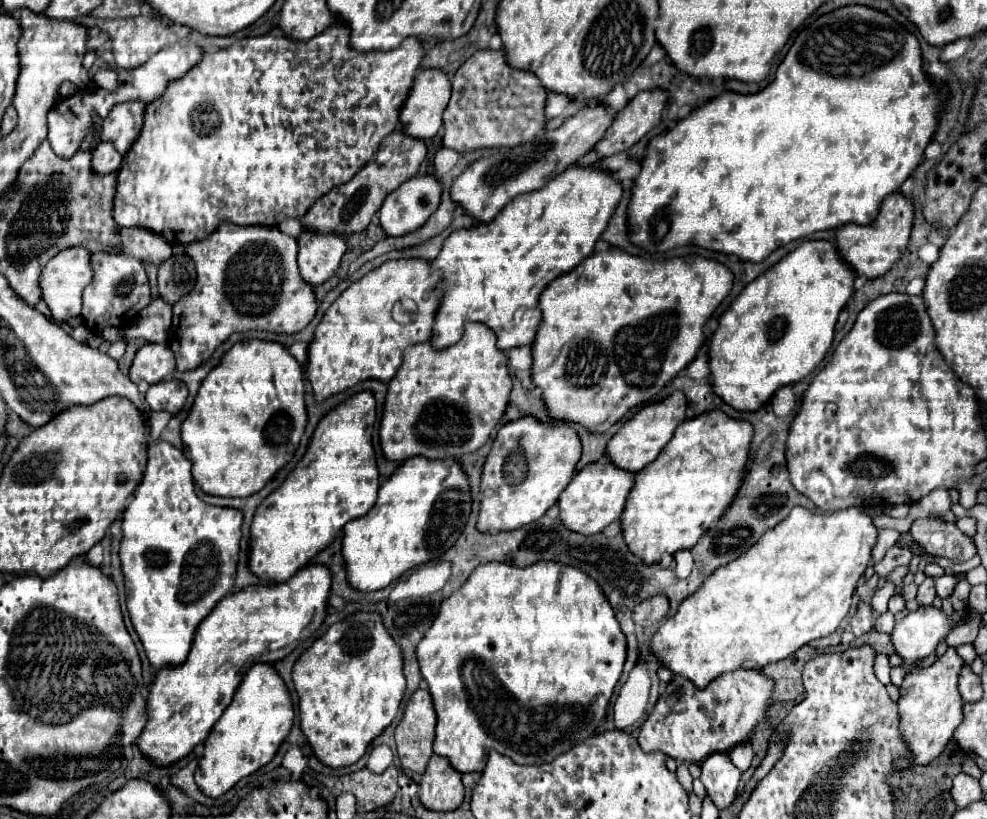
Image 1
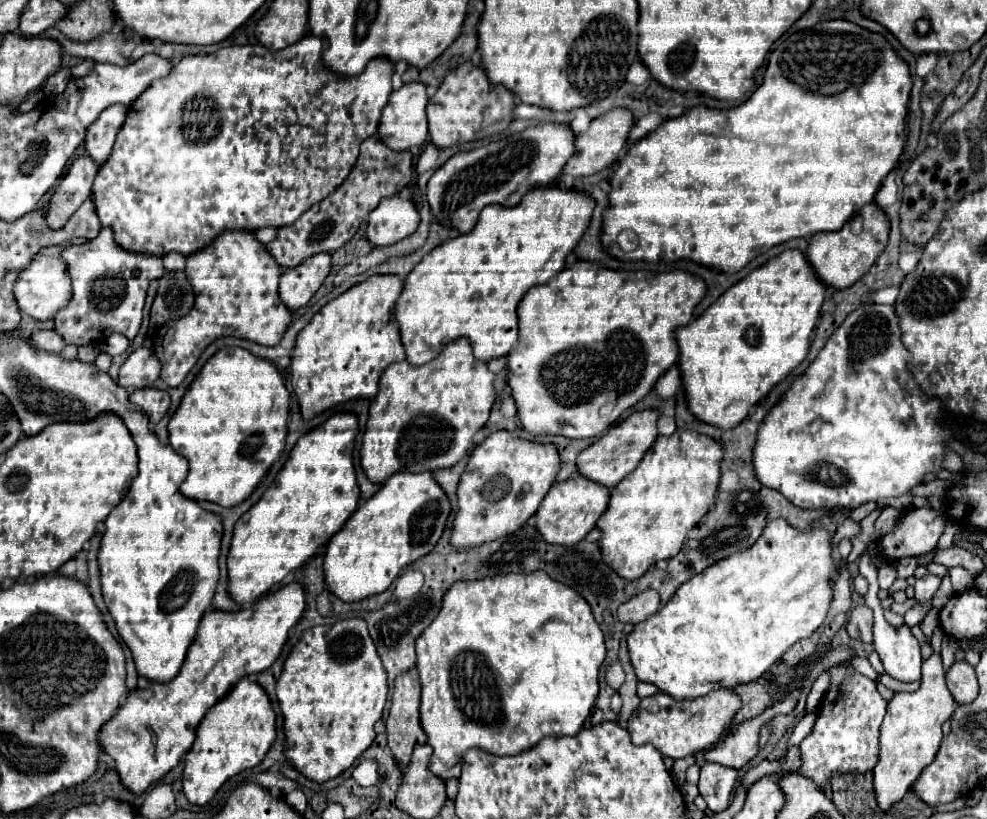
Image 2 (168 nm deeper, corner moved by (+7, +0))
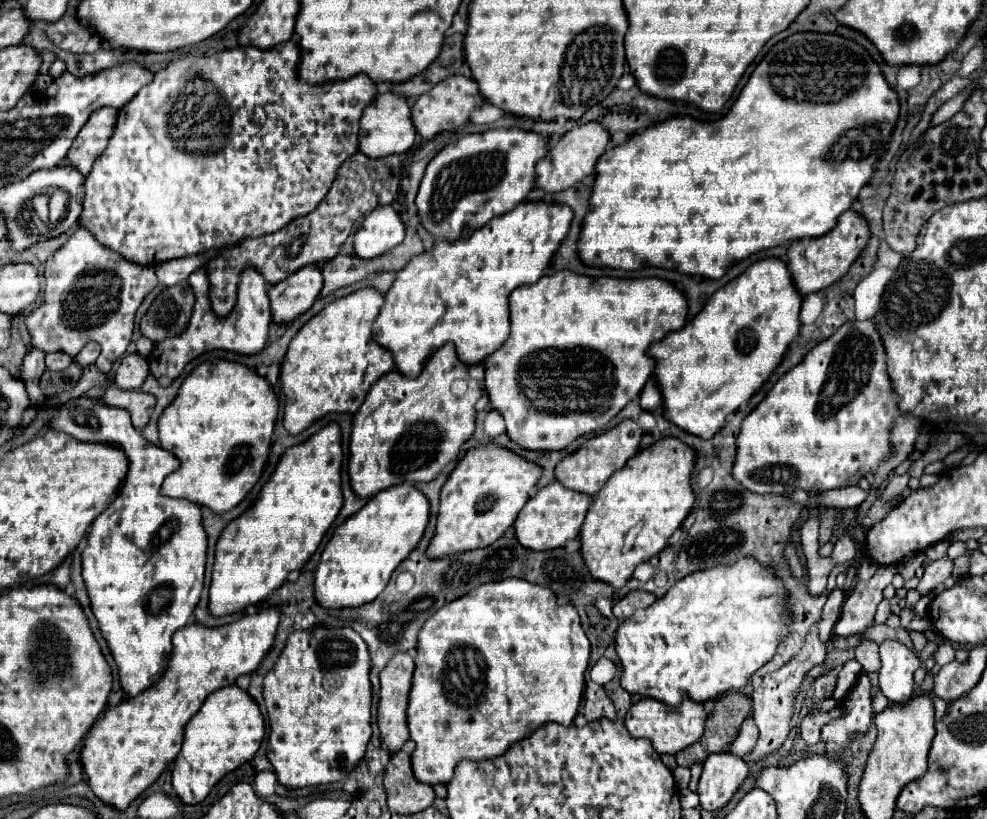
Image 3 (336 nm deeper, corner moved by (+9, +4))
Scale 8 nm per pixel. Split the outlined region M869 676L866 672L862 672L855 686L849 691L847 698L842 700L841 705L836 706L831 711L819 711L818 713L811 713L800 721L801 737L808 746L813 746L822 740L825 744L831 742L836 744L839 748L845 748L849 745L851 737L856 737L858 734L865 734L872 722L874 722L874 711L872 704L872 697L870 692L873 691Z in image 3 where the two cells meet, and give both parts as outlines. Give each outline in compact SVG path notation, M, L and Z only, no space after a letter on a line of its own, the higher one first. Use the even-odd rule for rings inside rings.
M862 672L847 698L840 703L845 707L845 715L821 728L821 740L825 744L831 742L839 748L848 747L851 737L865 734L871 727L874 722L871 684L868 674Z
M839 705L831 711L819 711L818 713L811 713L800 721L801 724L801 737L808 746L813 746L821 740L821 728L831 723L831 721L836 721L845 715L845 707Z

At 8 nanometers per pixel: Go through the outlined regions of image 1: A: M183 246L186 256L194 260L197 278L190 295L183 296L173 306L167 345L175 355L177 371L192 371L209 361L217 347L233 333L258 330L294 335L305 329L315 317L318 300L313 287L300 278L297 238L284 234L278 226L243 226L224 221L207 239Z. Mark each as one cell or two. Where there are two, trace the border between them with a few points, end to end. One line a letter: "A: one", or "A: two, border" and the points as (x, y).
A: one

